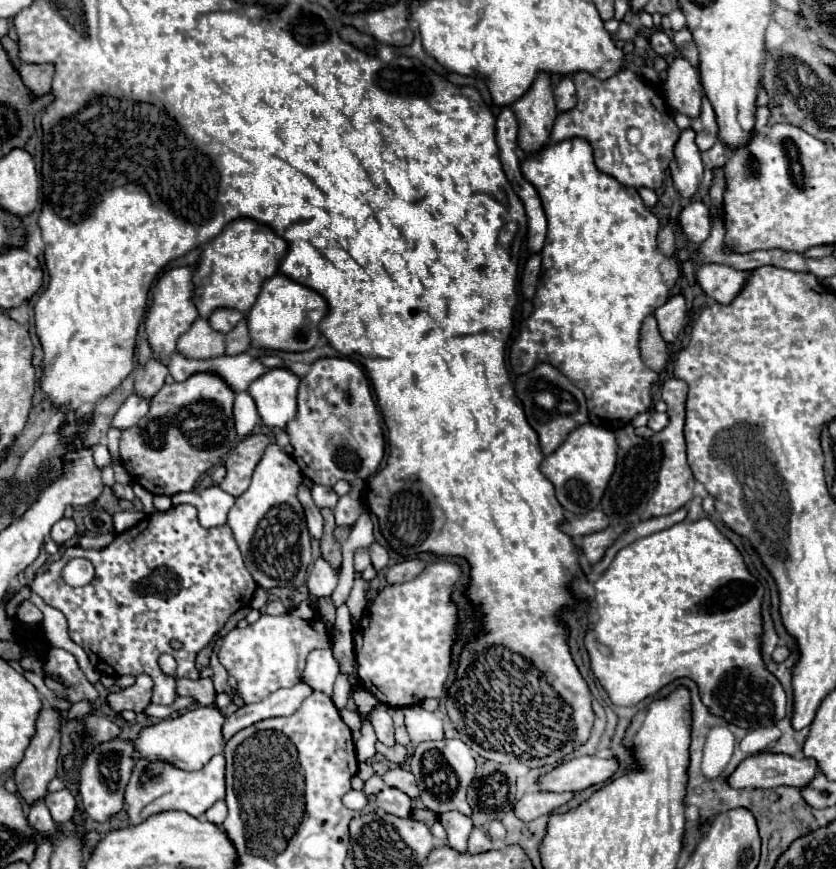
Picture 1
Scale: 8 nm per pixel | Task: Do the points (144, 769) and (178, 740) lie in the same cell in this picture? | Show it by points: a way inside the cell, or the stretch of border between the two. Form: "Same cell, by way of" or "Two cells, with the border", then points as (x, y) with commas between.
Two cells, with the border (136, 759), (161, 759), (182, 769), (197, 771), (204, 768), (213, 756), (223, 753)

